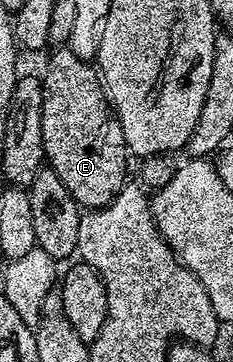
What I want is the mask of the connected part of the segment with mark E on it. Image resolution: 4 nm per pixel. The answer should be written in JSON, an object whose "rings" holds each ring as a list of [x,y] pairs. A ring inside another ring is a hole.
{"rings":[[[56,47],[51,50],[52,58],[48,61],[48,66],[42,72],[42,80],[44,82],[44,94],[42,95],[42,143],[44,144],[44,160],[47,168],[54,171],[54,175],[58,175],[58,179],[62,179],[62,183],[66,183],[66,191],[70,191],[70,195],[76,200],[77,205],[83,207],[85,210],[91,211],[100,209],[103,205],[109,205],[118,195],[118,191],[124,188],[128,177],[128,160],[130,154],[128,152],[128,144],[122,135],[122,127],[120,120],[116,118],[116,114],[112,111],[112,106],[108,99],[108,94],[104,91],[103,80],[95,68],[92,69],[69,47]]]}

